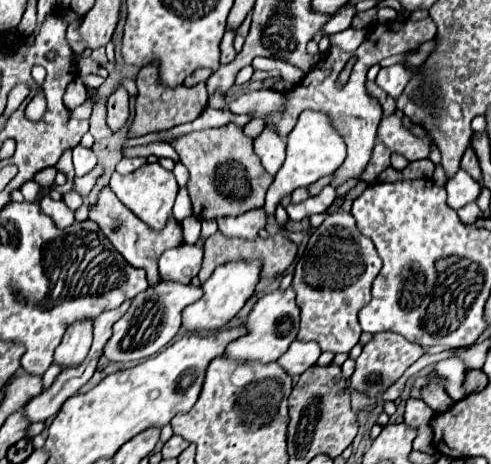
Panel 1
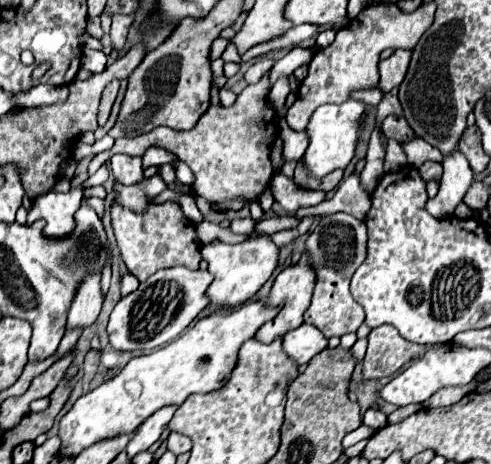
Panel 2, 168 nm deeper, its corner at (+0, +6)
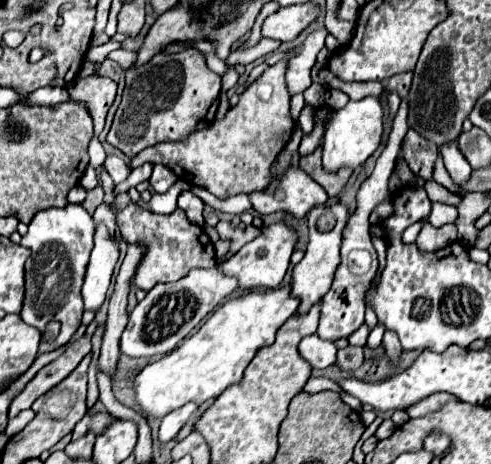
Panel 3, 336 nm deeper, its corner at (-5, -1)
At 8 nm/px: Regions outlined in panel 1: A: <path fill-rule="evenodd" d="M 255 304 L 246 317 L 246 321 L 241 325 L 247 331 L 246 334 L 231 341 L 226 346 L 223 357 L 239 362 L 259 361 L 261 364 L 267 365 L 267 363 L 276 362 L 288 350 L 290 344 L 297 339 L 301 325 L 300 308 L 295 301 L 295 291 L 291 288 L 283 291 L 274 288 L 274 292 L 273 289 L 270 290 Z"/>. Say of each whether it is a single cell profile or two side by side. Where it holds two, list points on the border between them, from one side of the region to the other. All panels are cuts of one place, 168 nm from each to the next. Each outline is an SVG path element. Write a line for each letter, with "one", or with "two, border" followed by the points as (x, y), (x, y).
A: one

